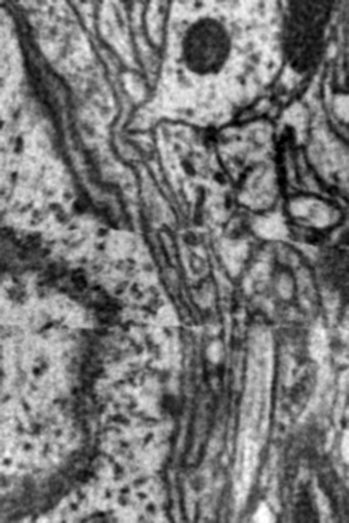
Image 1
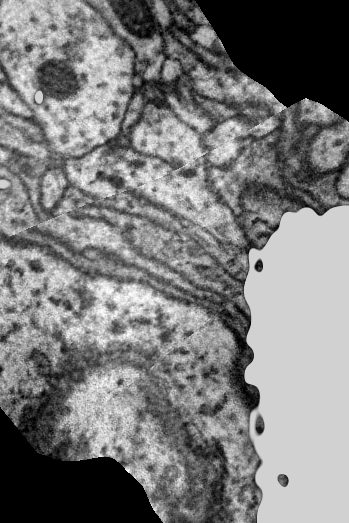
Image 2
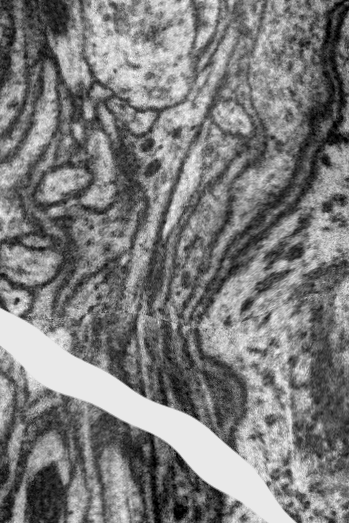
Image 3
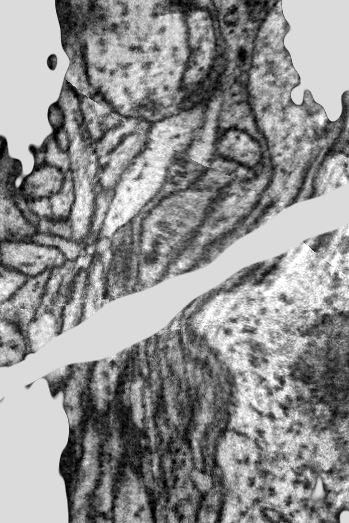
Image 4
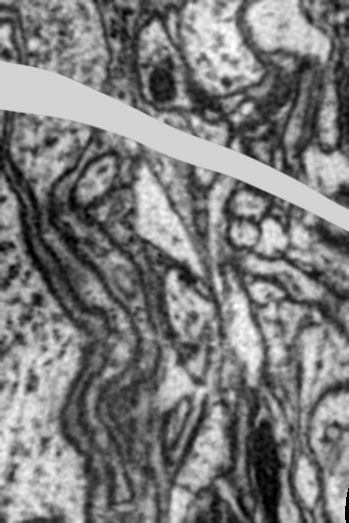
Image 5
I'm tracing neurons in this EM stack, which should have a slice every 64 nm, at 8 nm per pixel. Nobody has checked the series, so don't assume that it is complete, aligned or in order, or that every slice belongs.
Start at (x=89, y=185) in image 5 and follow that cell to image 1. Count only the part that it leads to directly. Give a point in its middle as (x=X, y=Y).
(x=225, y=47)

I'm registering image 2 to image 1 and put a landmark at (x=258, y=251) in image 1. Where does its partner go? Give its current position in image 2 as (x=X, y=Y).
(x=233, y=196)

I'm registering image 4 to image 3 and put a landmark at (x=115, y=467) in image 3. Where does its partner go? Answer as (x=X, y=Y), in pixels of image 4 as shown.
(x=119, y=451)

